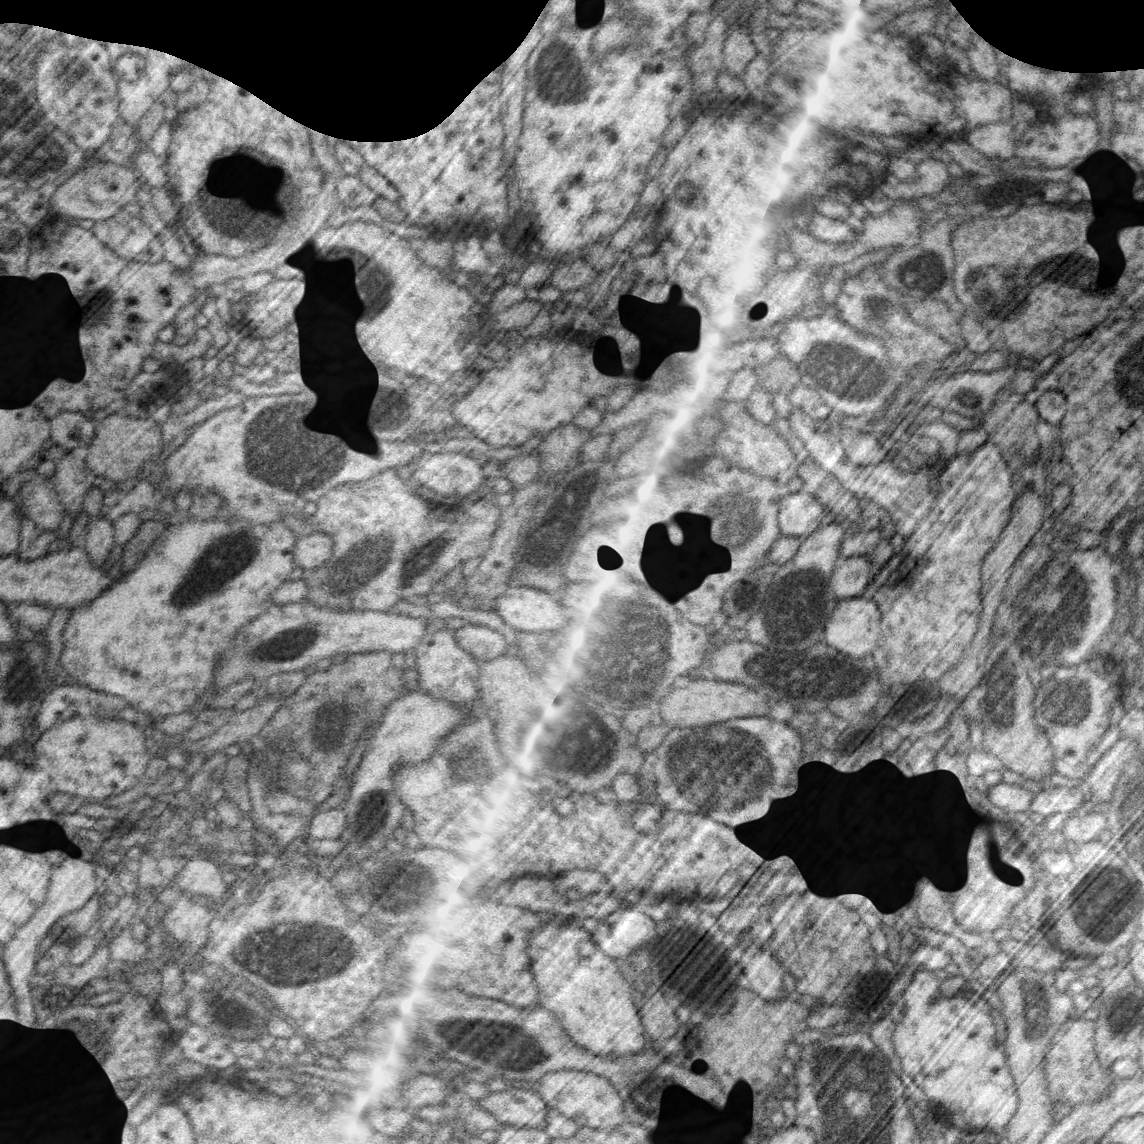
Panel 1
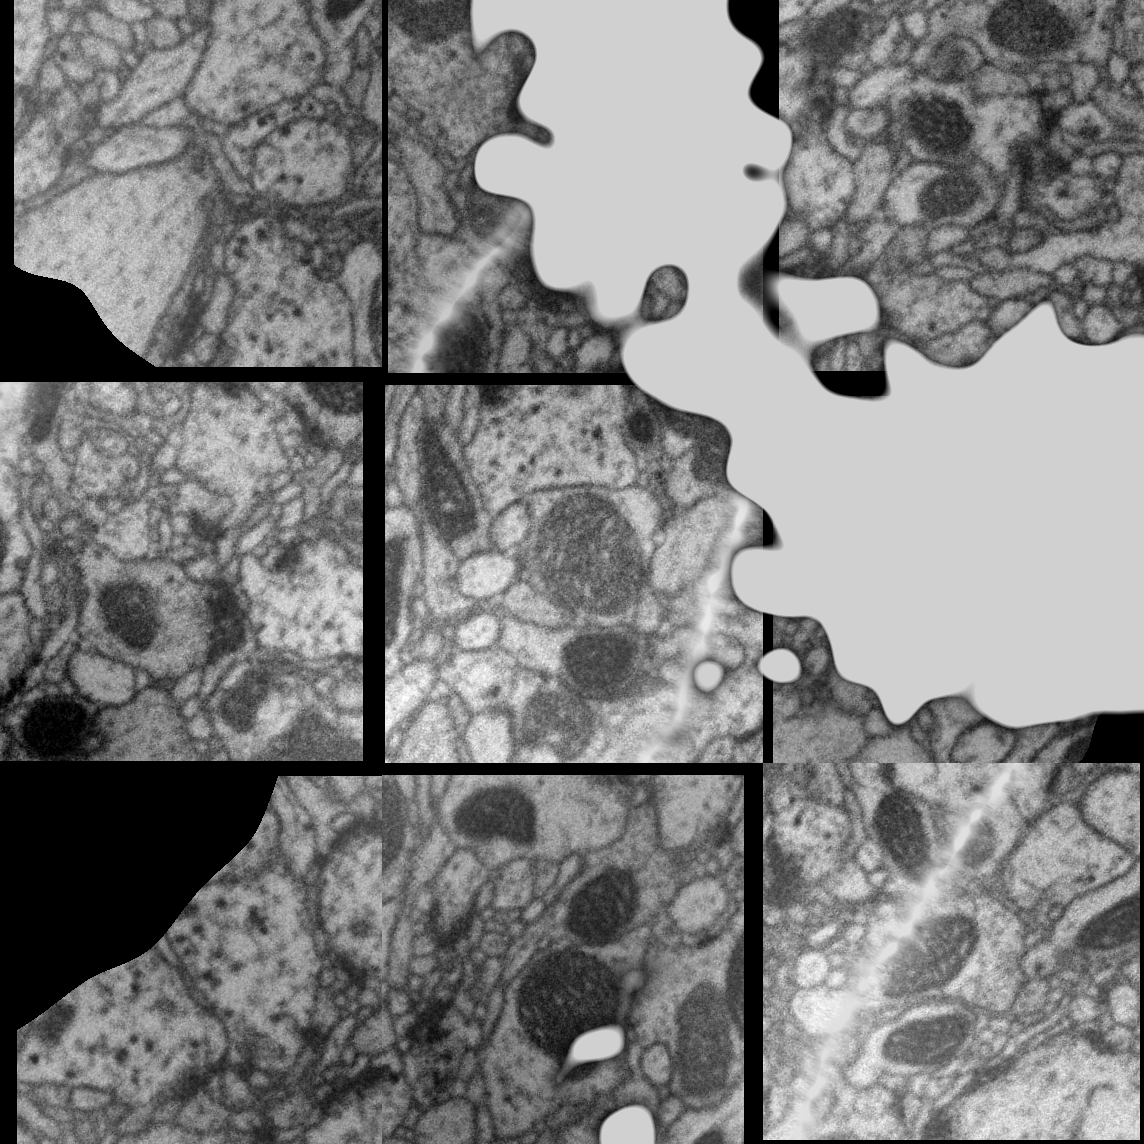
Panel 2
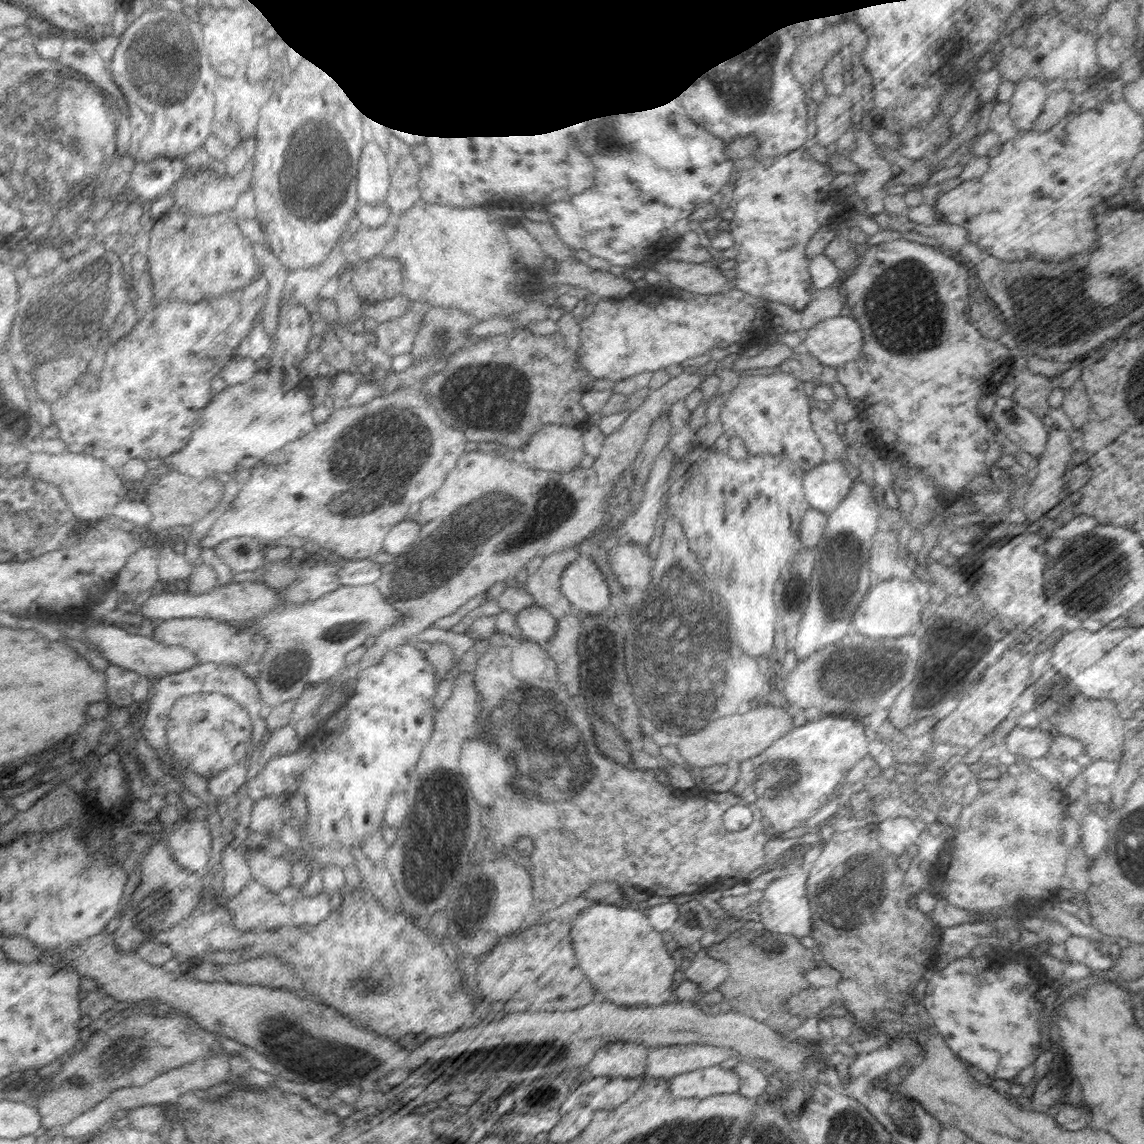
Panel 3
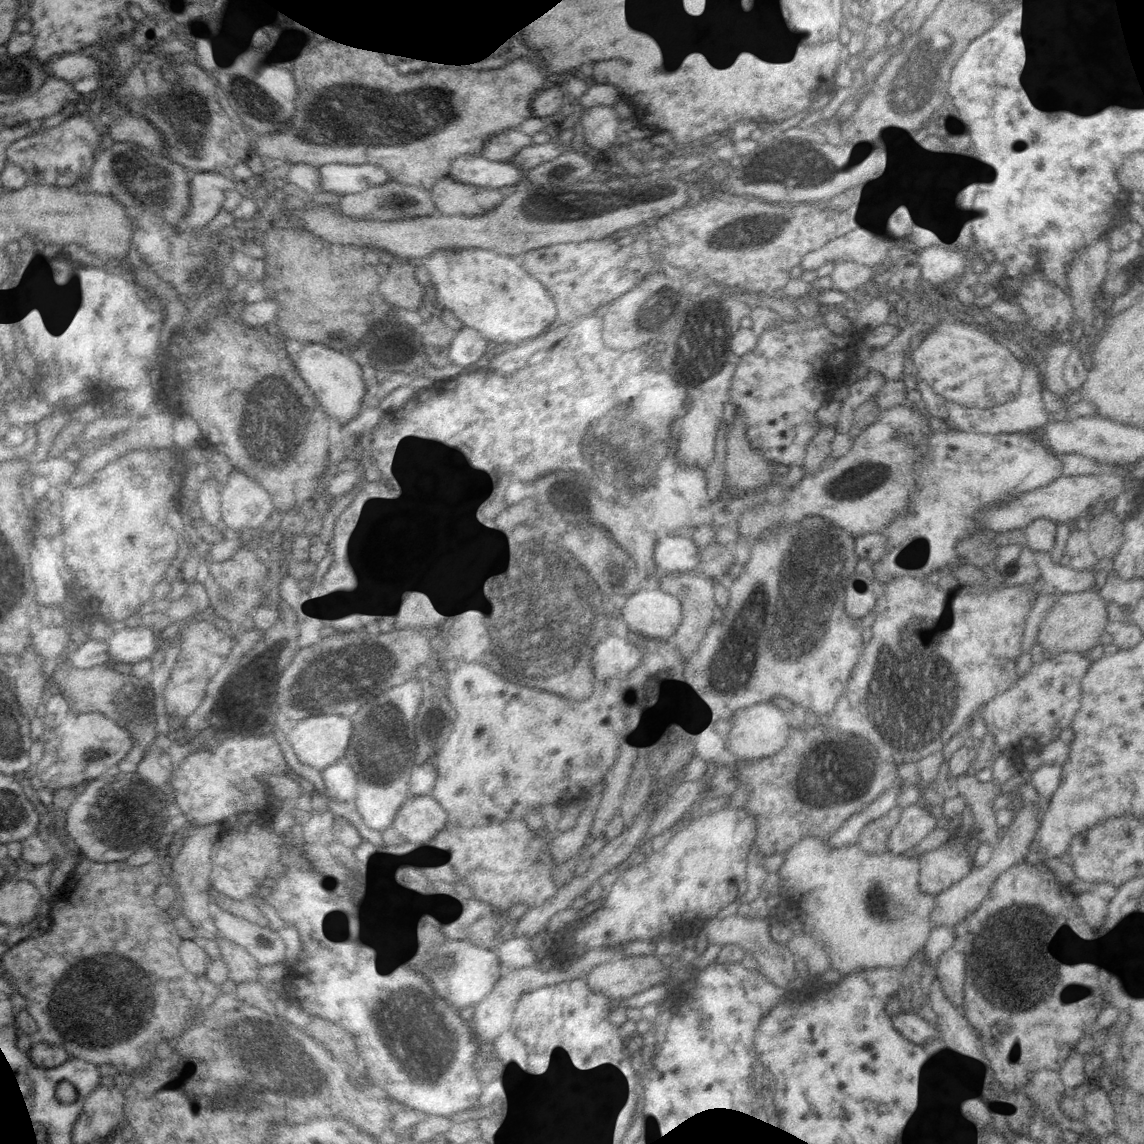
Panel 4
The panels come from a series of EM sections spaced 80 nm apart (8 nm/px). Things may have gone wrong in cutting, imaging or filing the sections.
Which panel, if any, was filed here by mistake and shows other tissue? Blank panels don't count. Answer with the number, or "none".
none

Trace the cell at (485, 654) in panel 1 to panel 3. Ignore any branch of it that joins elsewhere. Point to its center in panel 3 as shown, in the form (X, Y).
(534, 624)

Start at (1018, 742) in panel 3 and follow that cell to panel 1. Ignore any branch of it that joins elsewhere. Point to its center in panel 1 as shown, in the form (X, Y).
(1009, 798)

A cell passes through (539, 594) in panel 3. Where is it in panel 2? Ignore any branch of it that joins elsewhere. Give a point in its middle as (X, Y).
(444, 601)

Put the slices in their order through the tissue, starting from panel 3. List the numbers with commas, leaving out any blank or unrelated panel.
3, 4, 2, 1

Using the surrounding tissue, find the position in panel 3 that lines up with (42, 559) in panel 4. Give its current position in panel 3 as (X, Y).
(1089, 842)

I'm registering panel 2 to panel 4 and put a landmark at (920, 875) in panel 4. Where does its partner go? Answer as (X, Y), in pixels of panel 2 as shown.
(481, 856)

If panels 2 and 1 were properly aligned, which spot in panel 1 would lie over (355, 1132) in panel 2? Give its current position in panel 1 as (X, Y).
(561, 371)

